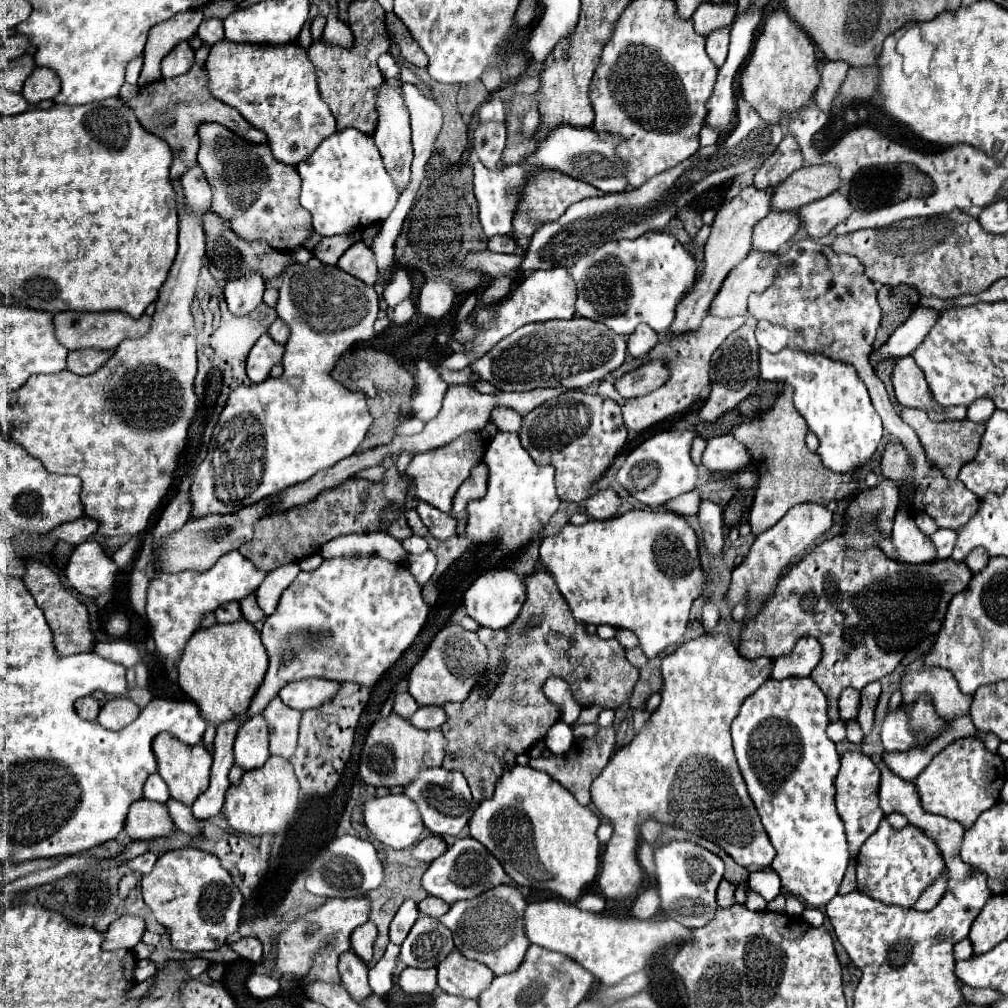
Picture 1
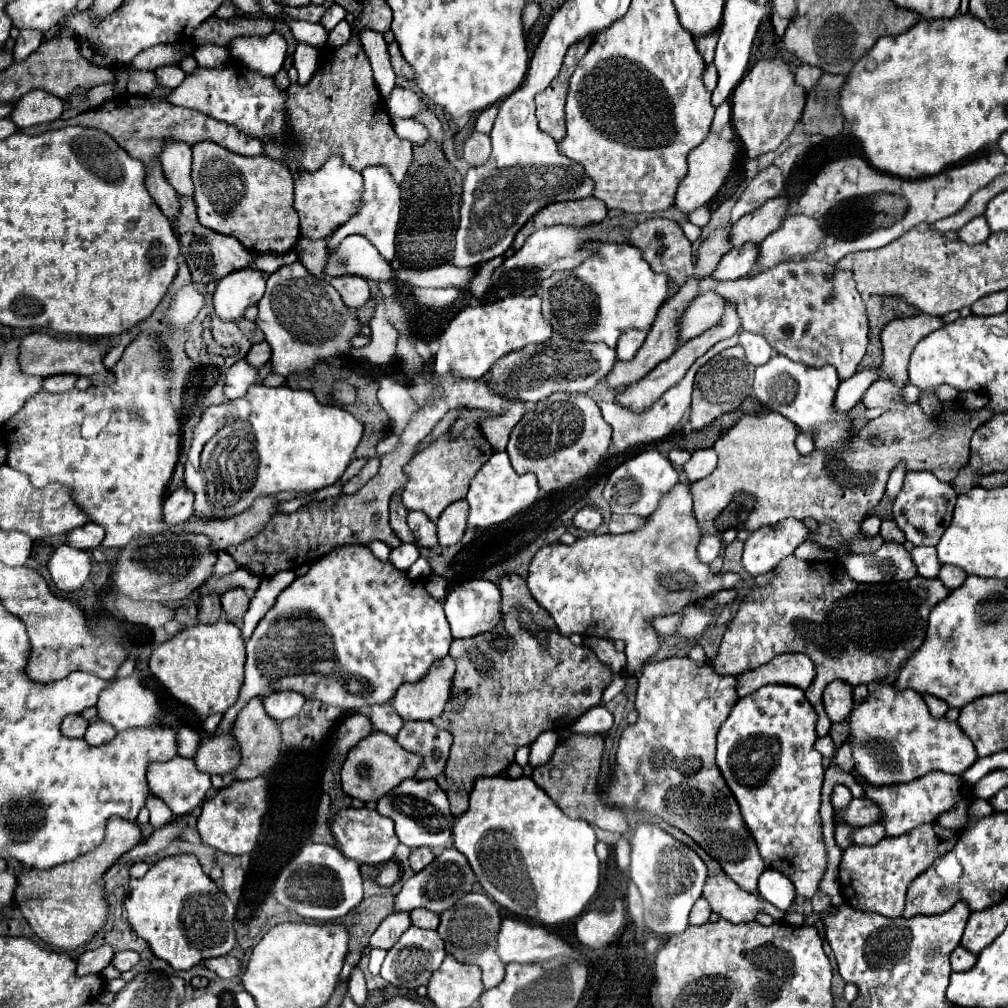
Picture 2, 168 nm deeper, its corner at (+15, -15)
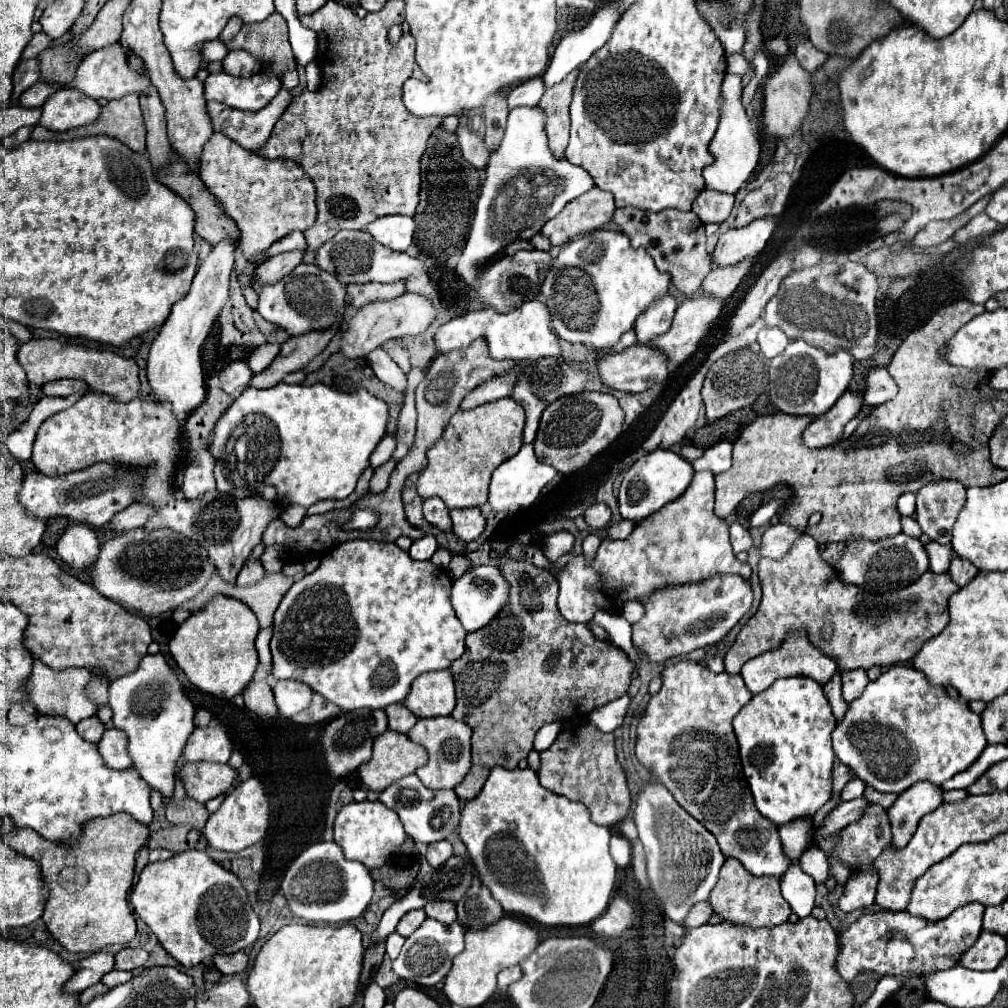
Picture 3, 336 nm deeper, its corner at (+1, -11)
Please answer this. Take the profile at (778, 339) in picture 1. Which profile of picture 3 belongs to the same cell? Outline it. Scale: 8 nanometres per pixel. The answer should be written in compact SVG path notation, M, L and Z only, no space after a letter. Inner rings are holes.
M762 328L758 332L758 344L762 348L762 354L766 358L776 358L784 352L784 348L788 346L788 338L780 328Z

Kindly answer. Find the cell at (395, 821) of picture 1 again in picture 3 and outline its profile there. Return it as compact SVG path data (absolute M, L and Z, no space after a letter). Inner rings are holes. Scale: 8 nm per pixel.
M350 802L342 806L342 810L336 816L334 824L334 842L342 846L344 856L348 860L362 862L366 868L380 868L386 864L388 856L400 848L406 840L406 832L402 828L402 822L398 820L398 814L394 810L386 808L382 802Z

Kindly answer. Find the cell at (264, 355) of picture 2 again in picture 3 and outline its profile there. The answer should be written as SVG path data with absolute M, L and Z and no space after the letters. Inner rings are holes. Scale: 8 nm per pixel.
M268 342L268 344L258 346L248 358L250 370L252 372L262 372L264 368L268 368L272 364L272 360L278 356L278 352L280 352L280 344L276 344L276 342Z

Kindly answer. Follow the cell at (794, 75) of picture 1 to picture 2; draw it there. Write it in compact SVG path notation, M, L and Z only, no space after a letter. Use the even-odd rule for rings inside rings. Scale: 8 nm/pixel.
M758 60L732 94L732 124L738 138L746 146L746 154L750 158L758 158L766 152L776 150L800 120L804 102L806 90L796 86L792 72L784 60Z

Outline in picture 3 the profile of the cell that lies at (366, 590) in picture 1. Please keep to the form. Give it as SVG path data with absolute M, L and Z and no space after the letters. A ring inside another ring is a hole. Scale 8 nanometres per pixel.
M364 538L342 542L326 558L322 558L320 566L312 574L306 574L302 580L294 582L294 586L282 598L282 602L274 614L274 624L272 624L272 632L274 632L272 640L270 640L272 676L278 680L292 678L292 680L306 682L314 692L322 694L326 700L340 706L342 710L358 710L358 708L378 710L378 708L386 708L388 704L394 704L394 702L402 702L410 692L410 684L418 676L432 672L432 670L450 668L450 664L464 654L464 638L468 632L462 628L462 624L458 624L458 618L454 616L454 608L450 604L450 588L452 588L452 580L446 570L432 566L430 560L428 562L412 560L408 556L408 552L400 550L396 544L364 540Z

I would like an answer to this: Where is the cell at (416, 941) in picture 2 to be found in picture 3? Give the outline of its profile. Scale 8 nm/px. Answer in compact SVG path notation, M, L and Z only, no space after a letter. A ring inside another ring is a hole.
M426 918L422 922L422 926L416 928L416 932L412 936L406 938L400 956L394 960L394 972L400 978L414 982L418 986L434 986L446 978L446 974L452 966L452 958L456 954L460 954L462 950L464 950L464 930L458 922L446 926L432 918Z

